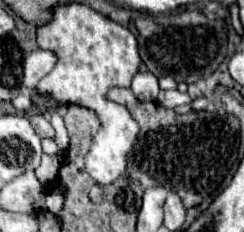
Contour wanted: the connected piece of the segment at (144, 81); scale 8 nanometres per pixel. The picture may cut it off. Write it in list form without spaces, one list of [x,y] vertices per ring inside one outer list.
[[[149,70],[137,72],[131,84],[131,90],[135,94],[137,100],[141,102],[155,102],[159,96],[159,78],[155,74],[151,74]]]

